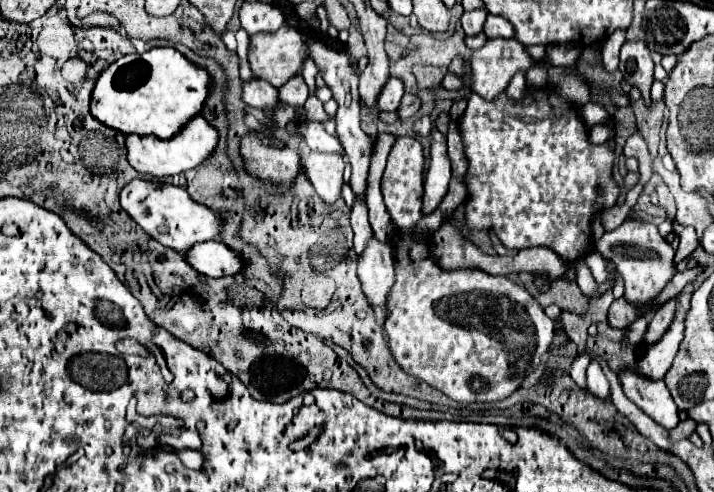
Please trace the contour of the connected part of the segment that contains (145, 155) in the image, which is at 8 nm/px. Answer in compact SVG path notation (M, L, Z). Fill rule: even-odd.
M195 116L179 134L167 140L161 140L155 136L129 134L127 136L127 158L129 158L129 164L141 174L151 174L157 178L173 176L173 174L181 174L181 172L193 170L199 164L203 164L215 152L217 142L219 142L217 128L211 126L203 116Z

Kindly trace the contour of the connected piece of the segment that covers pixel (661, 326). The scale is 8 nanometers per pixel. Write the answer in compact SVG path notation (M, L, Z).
M671 298L671 300L663 302L663 304L653 312L651 322L649 322L649 328L647 328L647 332L645 332L645 342L647 342L647 344L653 344L653 342L657 342L657 340L663 336L663 332L669 328L669 324L671 324L671 320L673 320L673 316L675 316L675 308L677 308L677 300Z

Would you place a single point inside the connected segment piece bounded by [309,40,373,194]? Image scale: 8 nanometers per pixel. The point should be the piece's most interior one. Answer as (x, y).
(340, 74)

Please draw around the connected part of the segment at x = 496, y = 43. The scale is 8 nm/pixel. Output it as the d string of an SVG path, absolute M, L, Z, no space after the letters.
M487 40L471 58L471 88L485 100L497 98L519 70L529 70L537 62L517 40Z

